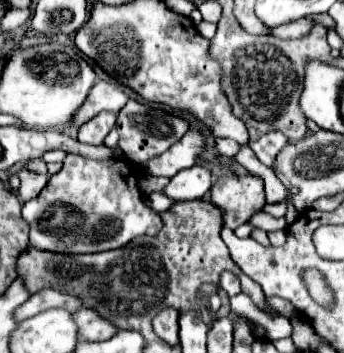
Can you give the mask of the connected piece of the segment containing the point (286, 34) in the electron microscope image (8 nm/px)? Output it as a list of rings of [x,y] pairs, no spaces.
[[[304,18],[304,20],[296,20],[278,28],[270,28],[270,34],[276,38],[298,38],[298,36],[306,36],[312,30],[312,26],[314,22]]]

